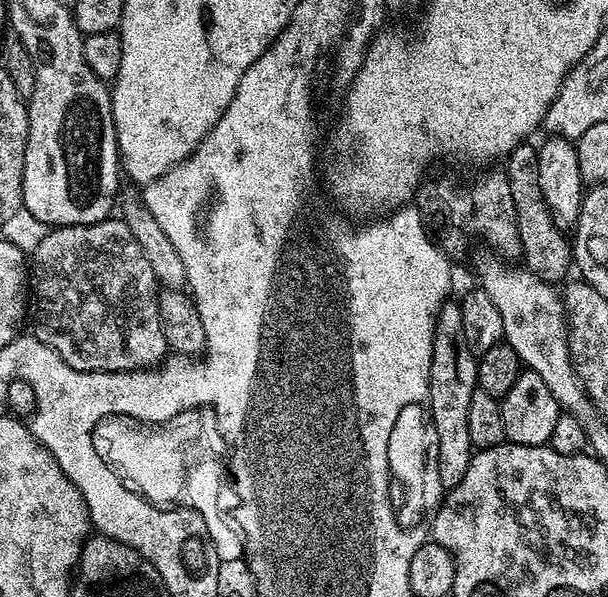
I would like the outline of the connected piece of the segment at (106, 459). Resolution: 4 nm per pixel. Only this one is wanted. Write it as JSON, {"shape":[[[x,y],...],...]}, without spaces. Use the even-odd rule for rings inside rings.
{"shape":[[[210,400],[184,406],[166,418],[146,418],[136,416],[136,412],[116,410],[110,418],[94,420],[90,442],[94,454],[118,478],[118,484],[124,484],[126,492],[140,502],[148,502],[152,508],[180,506],[180,478],[210,506],[210,476],[222,476],[222,462],[226,462],[222,456],[228,450],[218,406]],[[196,430],[196,460],[184,460],[184,474],[180,474],[182,444],[196,444]]]}

